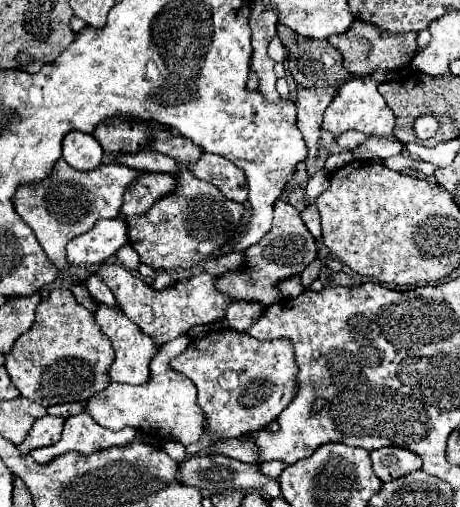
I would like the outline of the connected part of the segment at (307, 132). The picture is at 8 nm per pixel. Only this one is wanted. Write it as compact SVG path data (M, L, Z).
M299 89L297 95L297 127L307 143L307 159L315 159L319 153L321 123L327 105L333 101L335 89Z

